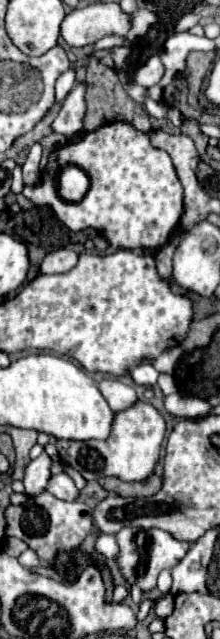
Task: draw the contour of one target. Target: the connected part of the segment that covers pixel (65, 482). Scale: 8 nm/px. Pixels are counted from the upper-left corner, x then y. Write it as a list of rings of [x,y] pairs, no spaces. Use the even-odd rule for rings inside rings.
[[[60,473],[60,475],[52,475],[50,483],[48,483],[48,491],[62,499],[62,501],[74,501],[78,499],[80,495],[80,489],[76,487],[76,483],[72,481],[72,477],[68,477],[66,473]]]

